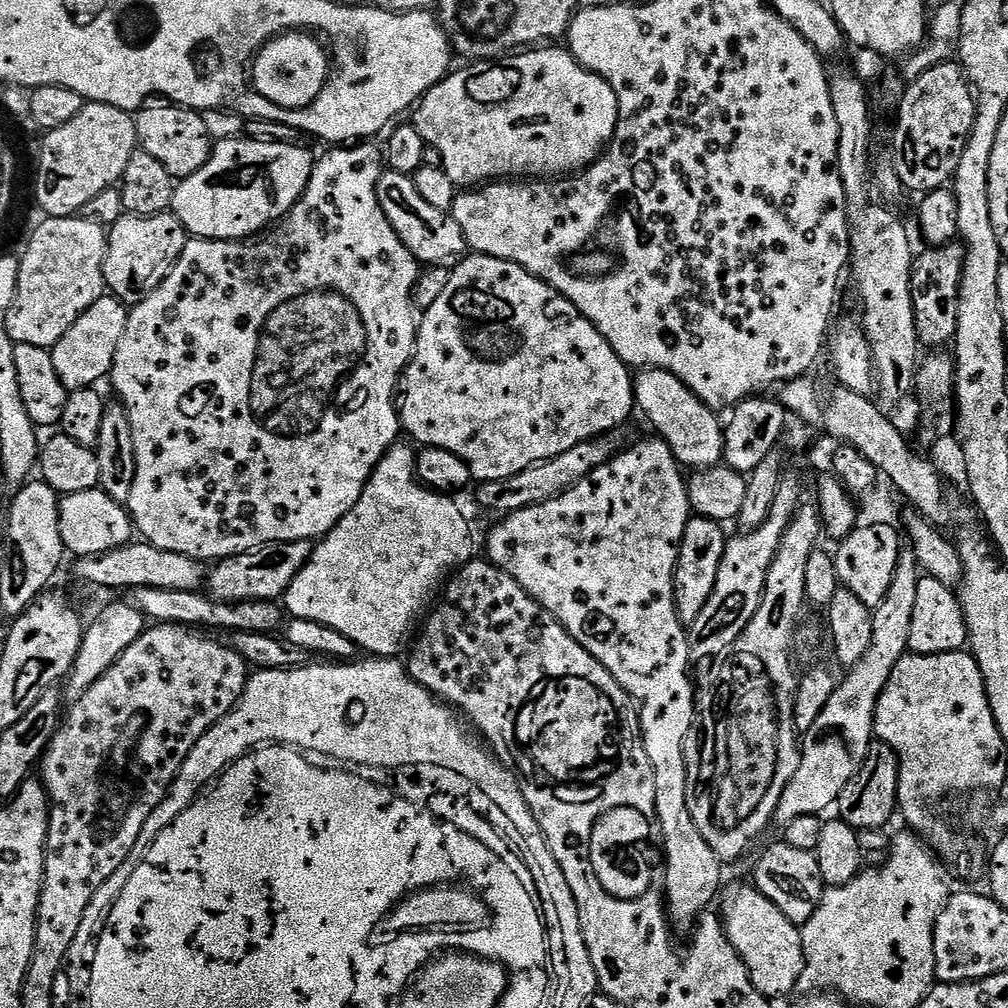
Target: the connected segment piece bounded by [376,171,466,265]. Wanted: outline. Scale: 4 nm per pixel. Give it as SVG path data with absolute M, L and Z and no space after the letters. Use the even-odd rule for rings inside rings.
M385 171L378 182L376 193L390 226L394 226L406 250L410 250L410 254L414 254L421 265L440 264L443 260L455 261L465 255L466 243L461 226L451 212L443 212L427 204L422 194L418 194L411 176Z

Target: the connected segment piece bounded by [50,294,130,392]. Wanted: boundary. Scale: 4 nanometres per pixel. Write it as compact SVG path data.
M106 294L80 315L78 322L74 322L62 338L58 338L50 351L54 358L54 370L58 370L58 378L62 378L62 386L69 392L99 385L99 380L111 373L114 354L118 354L118 342L122 342L129 311L129 305L123 304L117 296Z

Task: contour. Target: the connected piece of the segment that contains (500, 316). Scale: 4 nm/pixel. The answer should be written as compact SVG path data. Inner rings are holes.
M468 254L456 266L452 277L445 282L444 289L433 298L432 305L425 310L424 316L422 312L419 317L416 349L412 351L412 361L408 363L402 376L402 403L399 405L398 415L403 431L409 432L417 440L417 445L425 448L441 448L450 450L450 454L458 454L458 458L466 462L473 481L483 482L510 478L530 466L541 464L543 460L549 460L558 454L566 454L566 450L574 450L574 446L582 442L595 440L605 432L614 432L624 426L620 424L626 423L628 415L634 412L633 373L629 365L620 359L619 351L610 346L608 339L569 300L565 300L555 288L539 280L512 260Z

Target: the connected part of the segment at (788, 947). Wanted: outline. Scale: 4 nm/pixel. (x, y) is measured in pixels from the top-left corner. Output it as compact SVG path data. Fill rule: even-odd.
M754 886L740 888L732 896L728 909L722 912L722 920L726 925L728 941L742 958L748 968L754 986L763 996L793 995L796 992L796 983L804 969L804 951L800 928L770 902Z

